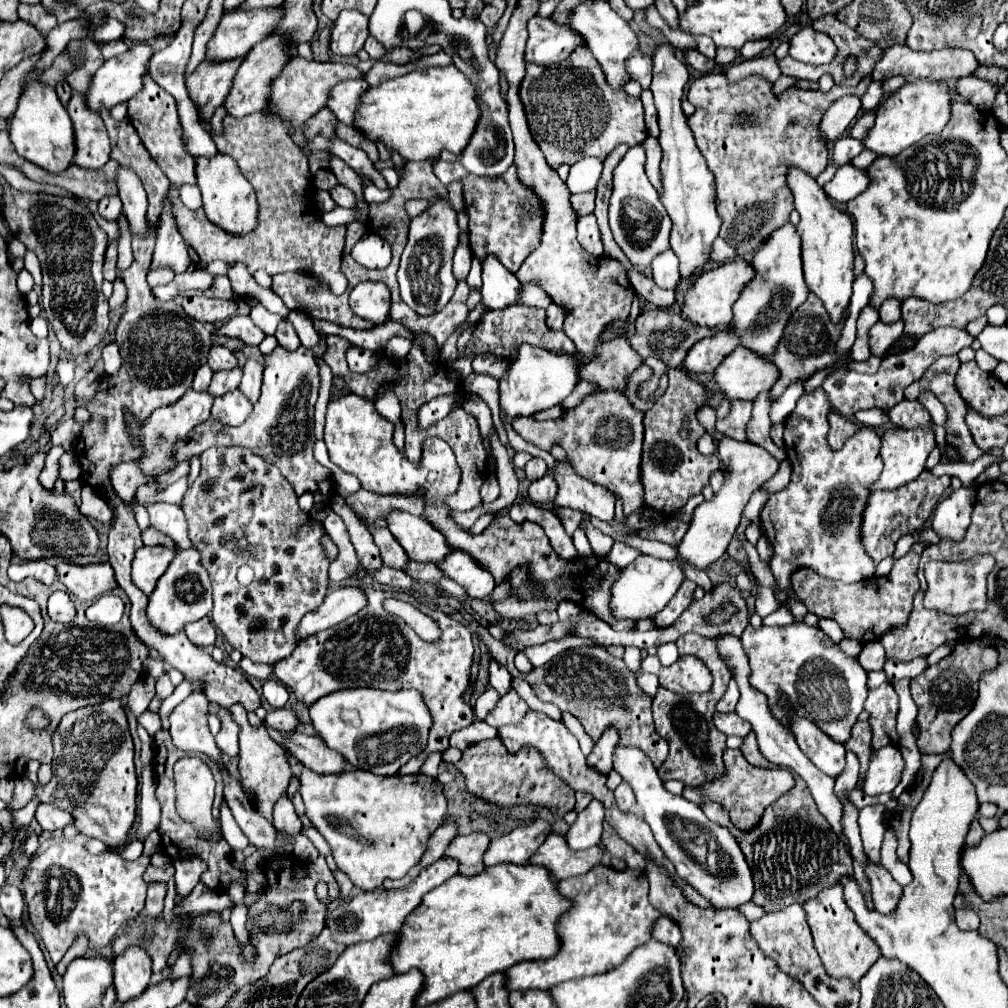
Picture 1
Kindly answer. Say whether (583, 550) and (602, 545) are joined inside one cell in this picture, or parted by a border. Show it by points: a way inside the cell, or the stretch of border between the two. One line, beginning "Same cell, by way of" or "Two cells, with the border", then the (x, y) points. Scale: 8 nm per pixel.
Two cells, with the border (579, 527), (583, 528), (586, 531), (589, 540), (589, 545), (593, 548), (593, 555)

